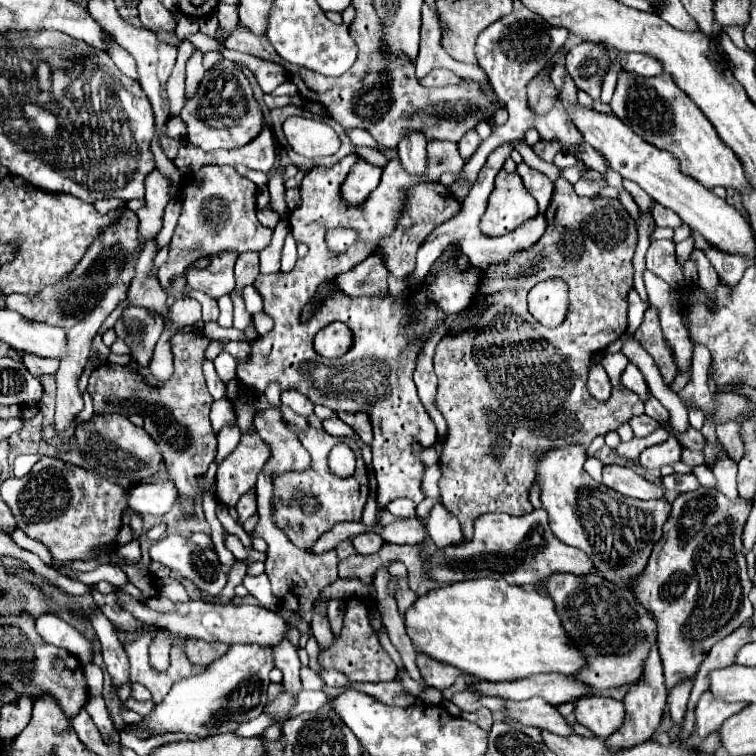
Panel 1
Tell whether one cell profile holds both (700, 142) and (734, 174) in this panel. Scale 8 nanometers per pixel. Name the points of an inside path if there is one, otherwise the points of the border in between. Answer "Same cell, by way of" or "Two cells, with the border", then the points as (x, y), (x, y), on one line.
Same cell, by way of (714, 165)

